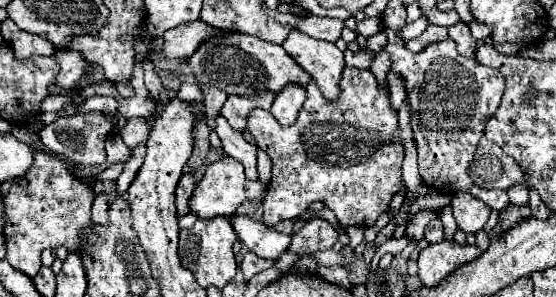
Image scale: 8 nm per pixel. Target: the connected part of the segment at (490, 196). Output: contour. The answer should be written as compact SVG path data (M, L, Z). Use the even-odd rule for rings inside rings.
M474 185L468 193L470 193L472 197L476 197L476 199L484 201L488 207L492 207L492 209L498 211L498 213L500 213L500 209L504 209L506 205L510 205L508 193L506 193L506 191L500 191L500 189L488 191L488 189L482 189L482 187L476 187L476 185Z

